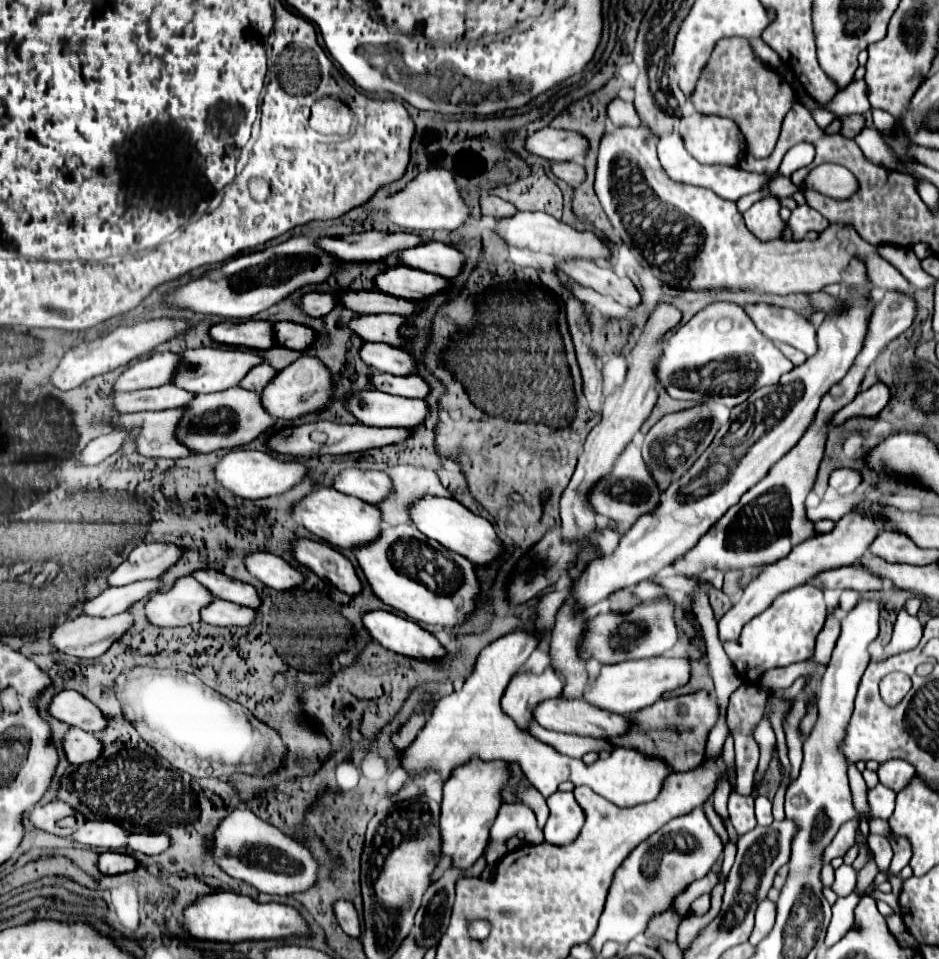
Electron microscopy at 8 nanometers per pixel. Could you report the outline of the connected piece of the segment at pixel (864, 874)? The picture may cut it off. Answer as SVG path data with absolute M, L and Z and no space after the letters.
M870 860L860 872L858 872L858 886L856 886L856 892L864 894L864 890L868 888L868 884L874 880L874 876L878 874L878 868L874 864L874 860Z

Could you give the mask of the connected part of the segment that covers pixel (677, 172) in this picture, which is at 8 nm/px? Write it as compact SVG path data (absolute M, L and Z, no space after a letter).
M674 128L672 132L660 136L658 158L660 158L662 168L668 172L668 176L672 180L708 188L716 196L720 196L724 200L732 200L732 202L736 202L738 198L742 198L746 194L758 192L764 186L764 182L772 178L772 176L762 176L762 174L750 174L750 172L744 172L744 170L738 170L738 168L732 168L732 166L706 166L706 164L700 164L696 158L692 158L692 154L688 154L688 150L684 146L684 138L680 138L678 128Z

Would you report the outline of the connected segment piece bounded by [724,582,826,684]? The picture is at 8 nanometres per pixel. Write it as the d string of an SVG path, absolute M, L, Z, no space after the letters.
M806 582L788 592L782 592L762 614L754 616L742 630L736 642L726 642L724 650L730 656L738 676L746 684L756 684L760 676L776 666L790 666L808 660L814 650L814 640L826 620L826 604L822 590Z

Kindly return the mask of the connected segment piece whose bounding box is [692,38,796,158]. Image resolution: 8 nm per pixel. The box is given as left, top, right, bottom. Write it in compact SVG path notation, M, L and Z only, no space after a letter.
M724 38L720 40L710 60L706 62L700 78L696 80L696 90L692 90L692 104L702 114L716 114L732 118L746 136L748 152L754 158L768 158L772 154L784 114L796 102L796 92L786 80L766 68L750 50L744 38Z

